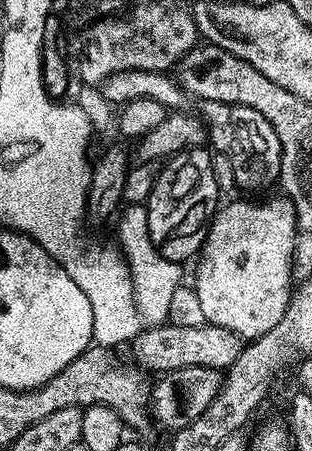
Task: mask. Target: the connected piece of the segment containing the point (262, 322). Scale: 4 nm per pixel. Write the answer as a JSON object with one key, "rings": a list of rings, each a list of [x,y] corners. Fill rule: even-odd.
{"rings":[[[287,199],[264,201],[261,205],[256,201],[232,201],[226,205],[213,216],[204,233],[204,243],[198,254],[200,266],[196,269],[196,305],[207,324],[224,327],[241,339],[255,339],[266,335],[292,302],[296,209]]]}

